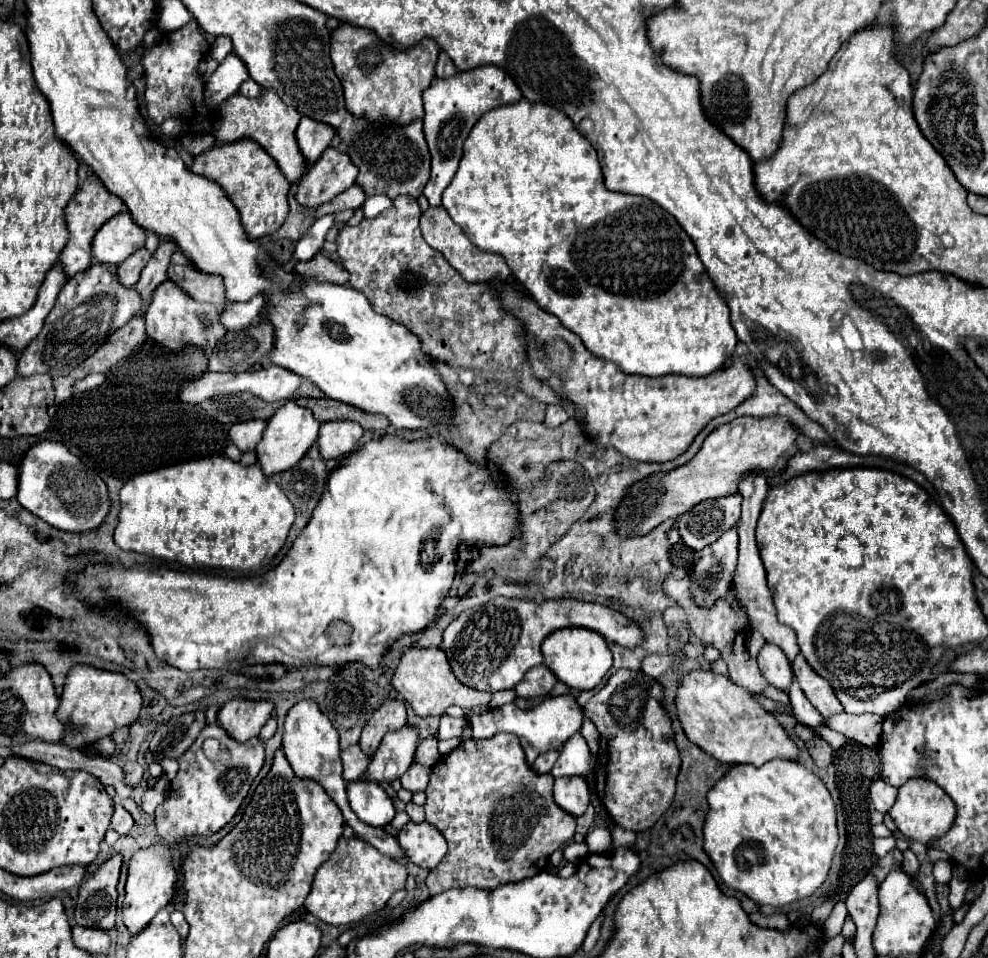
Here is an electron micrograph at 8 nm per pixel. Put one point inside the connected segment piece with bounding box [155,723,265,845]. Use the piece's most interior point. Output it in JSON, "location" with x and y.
{"location":[205,795]}

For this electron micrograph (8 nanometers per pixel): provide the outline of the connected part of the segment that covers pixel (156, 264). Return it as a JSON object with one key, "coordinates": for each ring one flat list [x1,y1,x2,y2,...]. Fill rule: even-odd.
{"coordinates":[[161,241,161,243,159,243,159,249,157,249,155,255,151,257,151,261,145,265,145,269,143,269,143,273,141,273,141,279,139,279,139,281,135,283,135,287,133,287,133,289,141,295,141,299,143,299,141,311,137,311,135,317,143,317,143,315,145,315,153,291,155,291,163,281,167,281,167,267,169,267,169,261,171,261,173,251,177,251,177,247,173,247,173,243]]}

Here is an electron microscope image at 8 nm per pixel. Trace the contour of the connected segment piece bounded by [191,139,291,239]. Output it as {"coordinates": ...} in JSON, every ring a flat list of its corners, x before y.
{"coordinates":[[239,139,235,143,217,143,209,151,199,153,191,165,193,173,217,181,241,213,241,223,251,239,273,235,289,213,287,195,291,183,285,179,275,159,253,139]]}

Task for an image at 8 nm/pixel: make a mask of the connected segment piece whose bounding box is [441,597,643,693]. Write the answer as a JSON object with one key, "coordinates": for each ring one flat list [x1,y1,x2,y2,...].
{"coordinates":[[499,597,485,605,463,611,443,633,443,645,453,675,467,687,477,691,503,691,513,689,525,673,543,663,540,647,543,639,565,627,583,627,605,637,607,643,621,643,625,647,637,647,643,639,641,629,631,623,621,611,609,609,599,603,585,603,577,599,549,599,541,605,535,601]]}

